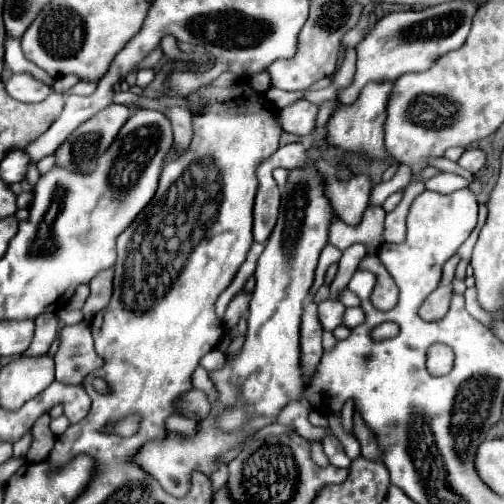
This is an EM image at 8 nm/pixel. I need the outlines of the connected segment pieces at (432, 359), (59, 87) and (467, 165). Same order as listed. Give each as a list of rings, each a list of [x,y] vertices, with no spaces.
[[[431,345],[427,351],[427,371],[431,375],[447,375],[453,367],[453,351],[449,347]]]
[[[65,75],[65,77],[57,77],[55,79],[55,83],[53,83],[53,89],[55,89],[55,93],[65,93],[67,89],[71,89],[73,85],[77,83],[77,77],[69,77],[69,75]]]
[[[467,149],[457,163],[459,163],[459,167],[463,167],[475,175],[485,167],[485,153],[481,149]]]

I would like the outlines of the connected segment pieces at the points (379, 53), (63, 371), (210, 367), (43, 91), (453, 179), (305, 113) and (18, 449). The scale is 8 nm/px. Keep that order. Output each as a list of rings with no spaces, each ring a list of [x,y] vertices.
[[[453,1],[427,7],[425,11],[397,11],[383,15],[369,31],[369,35],[357,45],[357,71],[351,87],[339,93],[341,103],[355,103],[359,91],[371,81],[395,81],[411,71],[429,69],[445,53],[459,49],[471,29],[471,19],[477,11],[477,3]]]
[[[89,321],[65,325],[59,331],[59,349],[55,353],[55,381],[79,385],[91,371],[99,369],[103,359],[93,349]]]
[[[213,349],[209,351],[203,359],[201,359],[201,365],[207,369],[207,371],[215,371],[219,367],[223,367],[223,361],[225,361],[225,353],[221,349]]]
[[[5,71],[1,79],[5,83],[7,93],[13,99],[23,101],[23,103],[39,103],[39,101],[47,99],[47,95],[51,93],[51,87],[49,85],[37,81],[35,77],[27,75],[27,73],[11,73],[11,71]]]
[[[439,173],[425,181],[425,189],[441,191],[441,193],[453,193],[463,187],[469,187],[469,181],[457,173]]]
[[[301,99],[285,109],[279,111],[279,123],[281,129],[293,135],[311,135],[315,131],[319,107]]]
[[[29,429],[19,441],[13,443],[13,455],[19,457],[19,459],[23,459],[25,453],[29,451],[29,447],[31,447],[31,439],[33,439],[33,437],[31,437],[31,429]]]

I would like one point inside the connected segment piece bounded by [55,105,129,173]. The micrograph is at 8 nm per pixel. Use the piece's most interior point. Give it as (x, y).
(80, 152)

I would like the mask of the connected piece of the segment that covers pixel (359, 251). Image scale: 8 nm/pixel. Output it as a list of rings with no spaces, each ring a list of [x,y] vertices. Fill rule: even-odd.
[[[355,243],[355,245],[351,245],[349,249],[343,251],[343,257],[341,257],[341,261],[339,261],[337,277],[335,277],[333,283],[331,283],[331,299],[337,299],[337,293],[339,293],[341,289],[345,289],[345,285],[349,283],[351,275],[353,275],[355,269],[357,269],[357,263],[365,257],[365,253],[367,253],[367,249],[365,249],[365,245],[361,245],[361,243]]]

